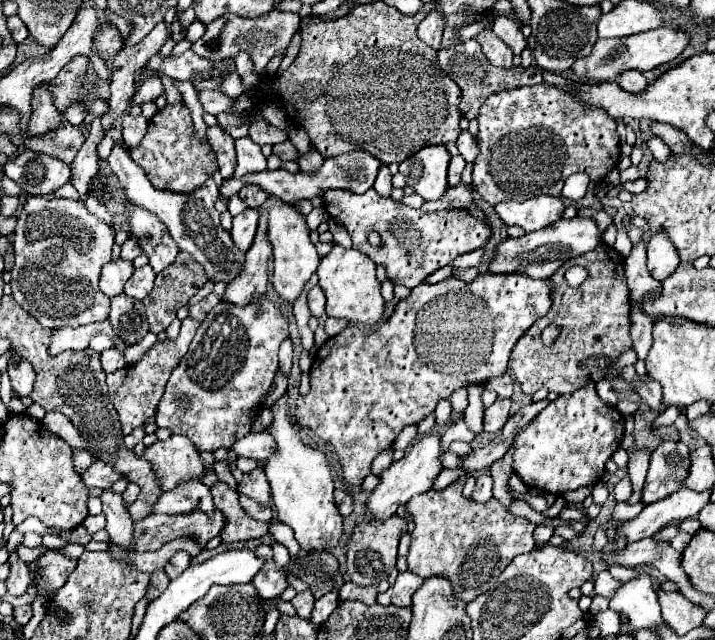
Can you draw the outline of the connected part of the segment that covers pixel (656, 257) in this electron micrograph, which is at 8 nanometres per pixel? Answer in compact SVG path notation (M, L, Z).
M657 230L657 234L651 234L647 244L647 268L653 278L665 280L675 272L679 266L679 254L675 246L671 246L669 236L663 230Z

